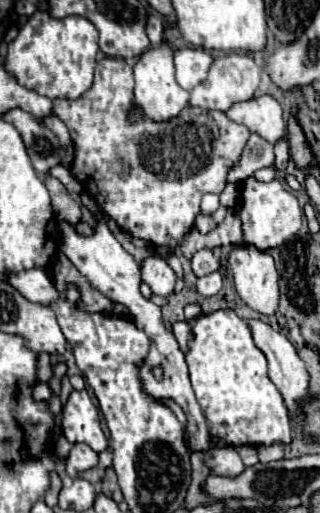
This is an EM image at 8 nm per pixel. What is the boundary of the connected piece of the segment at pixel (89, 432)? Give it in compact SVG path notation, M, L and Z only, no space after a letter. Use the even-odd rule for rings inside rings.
M73 391L63 407L63 435L71 443L87 443L93 451L109 449L109 441L101 431L99 413L87 391Z

